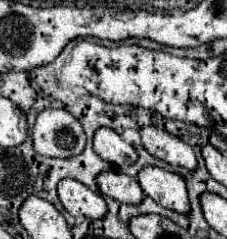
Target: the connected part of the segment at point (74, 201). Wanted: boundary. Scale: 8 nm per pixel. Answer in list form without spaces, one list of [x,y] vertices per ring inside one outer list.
[[[63,179],[57,185],[59,201],[63,203],[65,211],[73,217],[89,217],[89,219],[101,219],[107,213],[107,205],[101,195],[85,187],[81,181],[75,179]]]

